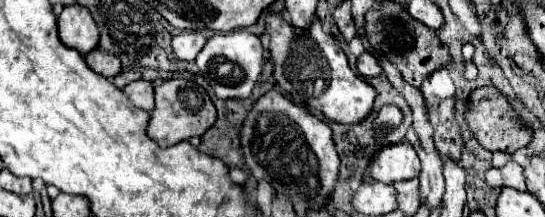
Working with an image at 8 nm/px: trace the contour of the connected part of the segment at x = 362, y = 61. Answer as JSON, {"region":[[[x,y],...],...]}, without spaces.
{"region":[[[362,52],[362,54],[358,56],[356,66],[358,66],[358,72],[360,72],[364,78],[374,78],[374,76],[380,76],[380,74],[382,74],[382,68],[380,68],[378,60],[376,60],[370,52]]]}

